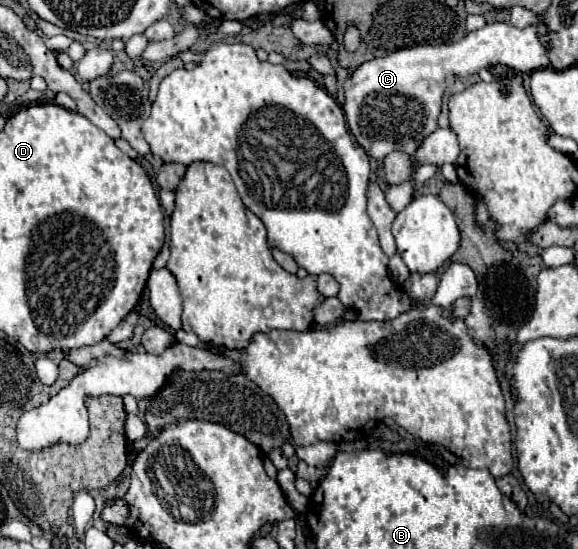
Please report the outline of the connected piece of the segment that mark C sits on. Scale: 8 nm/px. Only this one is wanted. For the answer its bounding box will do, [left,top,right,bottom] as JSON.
[343,21,551,159]

